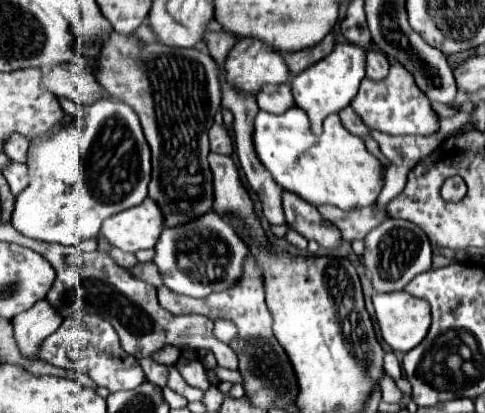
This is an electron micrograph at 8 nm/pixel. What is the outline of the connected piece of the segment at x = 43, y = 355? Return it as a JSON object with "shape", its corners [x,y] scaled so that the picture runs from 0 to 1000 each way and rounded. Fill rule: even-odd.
{"shape":[[[171,751],[138,765],[130,775],[130,785],[105,814],[97,814],[89,823],[76,862],[85,872],[97,872],[109,886],[175,901],[200,925],[200,935],[216,935],[225,949],[274,944],[299,925],[299,906],[295,906],[282,867],[262,857],[249,843],[237,794],[208,765],[196,765],[196,760],[184,760]]]}

